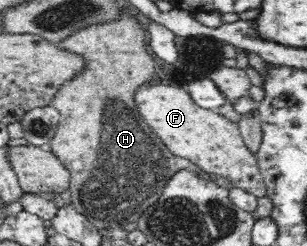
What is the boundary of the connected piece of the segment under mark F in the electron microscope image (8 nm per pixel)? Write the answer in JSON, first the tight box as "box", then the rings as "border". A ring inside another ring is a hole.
{"box":[134,84,266,199],"border":[[[163,84],[142,85],[134,94],[141,119],[171,154],[196,164],[198,171],[209,177],[225,177],[237,188],[254,194],[258,199],[266,196],[266,185],[258,168],[258,159],[245,146],[238,123],[230,122],[217,111],[200,108],[185,88]]]}

